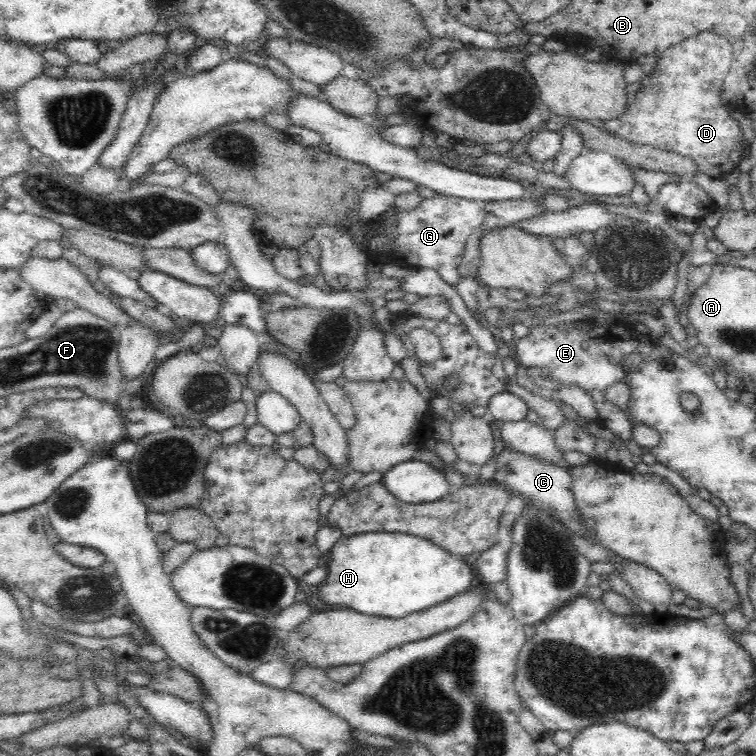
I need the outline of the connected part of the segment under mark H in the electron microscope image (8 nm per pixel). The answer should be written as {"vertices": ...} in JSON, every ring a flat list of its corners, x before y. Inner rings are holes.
{"vertices":[[364,532,341,537,327,554,324,567,328,574,316,586,316,596,322,604,345,606,360,614,391,619,404,618,410,613,424,611,450,600,471,587,474,580,474,567,465,564,462,558,450,555,428,540,398,532]]}

